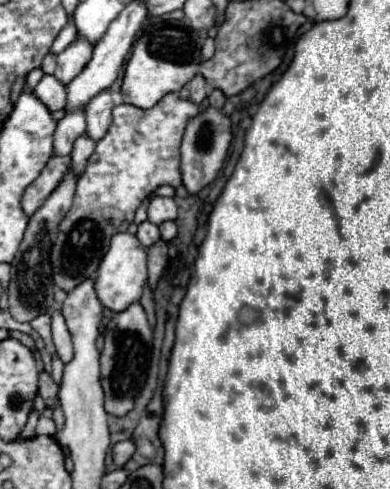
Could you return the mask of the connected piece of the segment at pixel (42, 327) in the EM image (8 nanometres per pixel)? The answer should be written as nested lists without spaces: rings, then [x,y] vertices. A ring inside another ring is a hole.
[[[40,314],[40,316],[36,316],[36,318],[30,322],[30,326],[44,338],[48,350],[54,350],[52,340],[50,340],[50,316],[48,316],[48,314]]]

